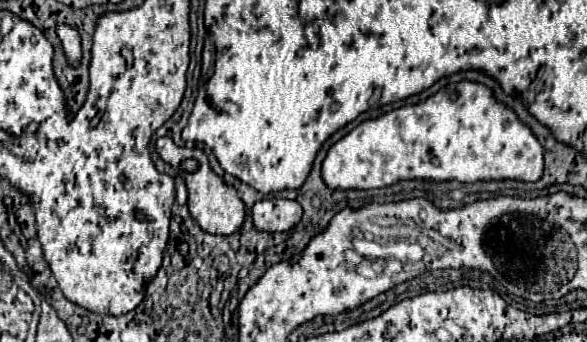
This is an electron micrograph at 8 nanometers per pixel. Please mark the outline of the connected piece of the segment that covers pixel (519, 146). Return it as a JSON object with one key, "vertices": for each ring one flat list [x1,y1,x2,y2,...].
{"vertices":[[459,81,439,89,421,103,403,105,359,123,351,133,331,145,327,157,323,159,321,175,331,189,375,189,393,185,399,179,537,181,543,175,543,147,529,125,525,125,511,107,499,103,489,87,473,81]]}

